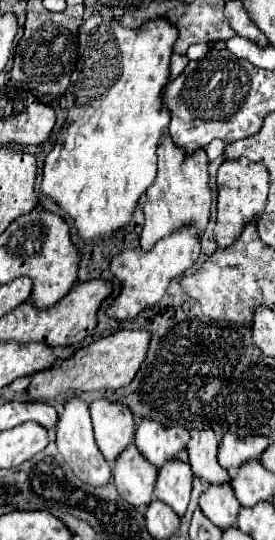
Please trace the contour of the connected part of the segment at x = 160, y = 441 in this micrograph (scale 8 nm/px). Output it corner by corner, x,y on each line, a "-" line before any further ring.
143,419
135,431
133,443
141,451
141,455
159,469
163,467
163,463
177,459
177,453
187,449
189,431
185,431
183,427
165,429
157,421

